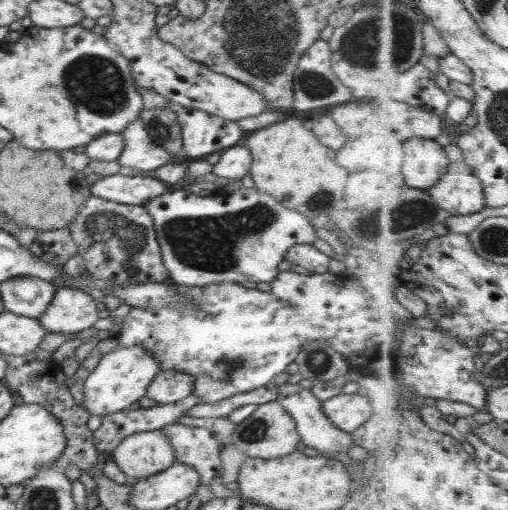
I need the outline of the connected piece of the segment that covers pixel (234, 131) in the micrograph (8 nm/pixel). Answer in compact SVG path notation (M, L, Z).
M145 89L141 97L143 97L143 110L161 107L175 112L177 121L181 125L182 149L185 150L188 157L199 160L208 154L212 154L212 152L217 152L217 150L231 148L243 138L243 130L239 127L237 121L215 116L203 110L188 109L186 106L167 100L161 94L156 93L155 90Z

